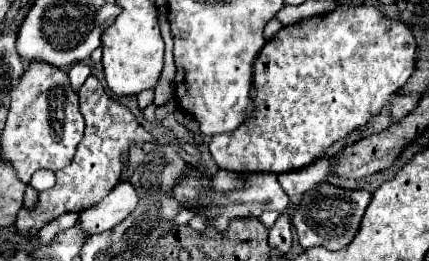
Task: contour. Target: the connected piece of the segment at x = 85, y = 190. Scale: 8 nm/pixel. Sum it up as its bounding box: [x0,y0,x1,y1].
[17,76,153,234]

